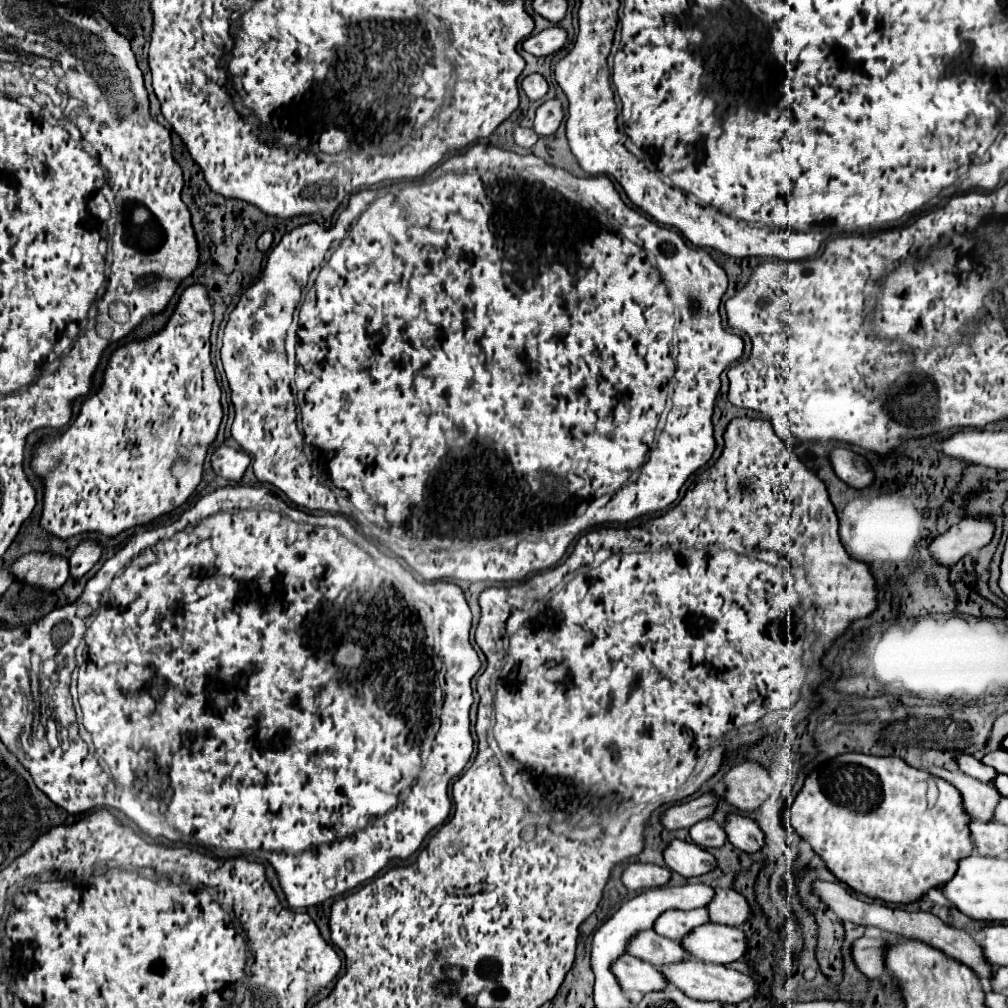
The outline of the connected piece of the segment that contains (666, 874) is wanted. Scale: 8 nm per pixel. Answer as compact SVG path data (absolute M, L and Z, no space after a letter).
M630 864L624 874L622 882L628 890L644 890L644 888L656 888L668 884L672 872L668 868L656 866L656 864Z

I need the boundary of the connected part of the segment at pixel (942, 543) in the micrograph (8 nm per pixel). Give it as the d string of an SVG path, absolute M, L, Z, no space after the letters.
M966 516L960 524L952 526L946 534L938 536L930 544L934 560L944 566L954 566L970 552L978 552L994 538L996 526L988 516Z

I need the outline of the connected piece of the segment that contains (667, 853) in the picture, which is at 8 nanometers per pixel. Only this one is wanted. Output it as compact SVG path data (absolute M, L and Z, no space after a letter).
M682 840L670 842L670 846L664 850L664 860L672 872L678 872L684 878L704 876L718 866L716 858L708 850Z

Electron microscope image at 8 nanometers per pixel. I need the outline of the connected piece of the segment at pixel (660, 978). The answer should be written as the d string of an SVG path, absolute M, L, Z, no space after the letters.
M630 954L620 958L612 966L612 972L616 974L622 992L630 1000L631 1007L635 1007L648 992L660 992L668 988L668 980L658 968Z

